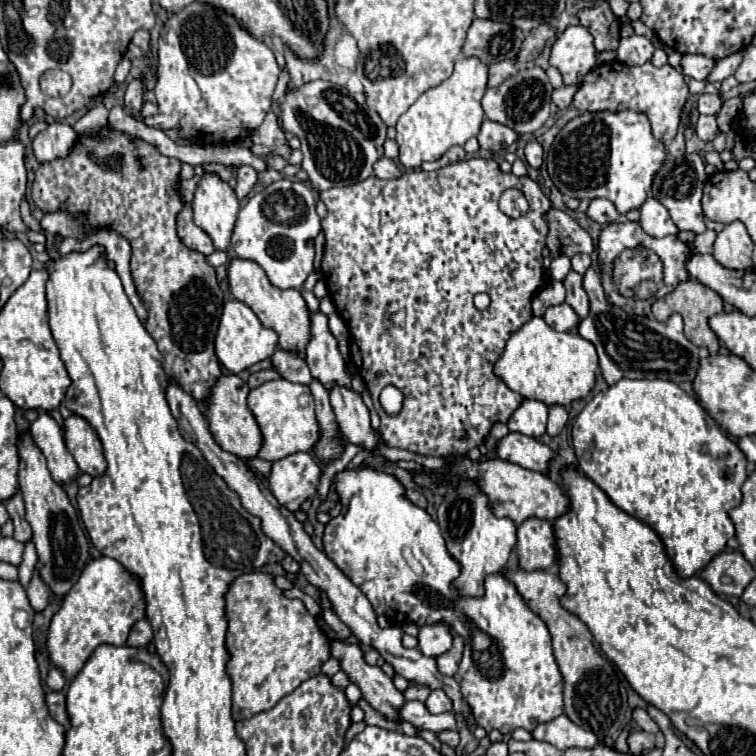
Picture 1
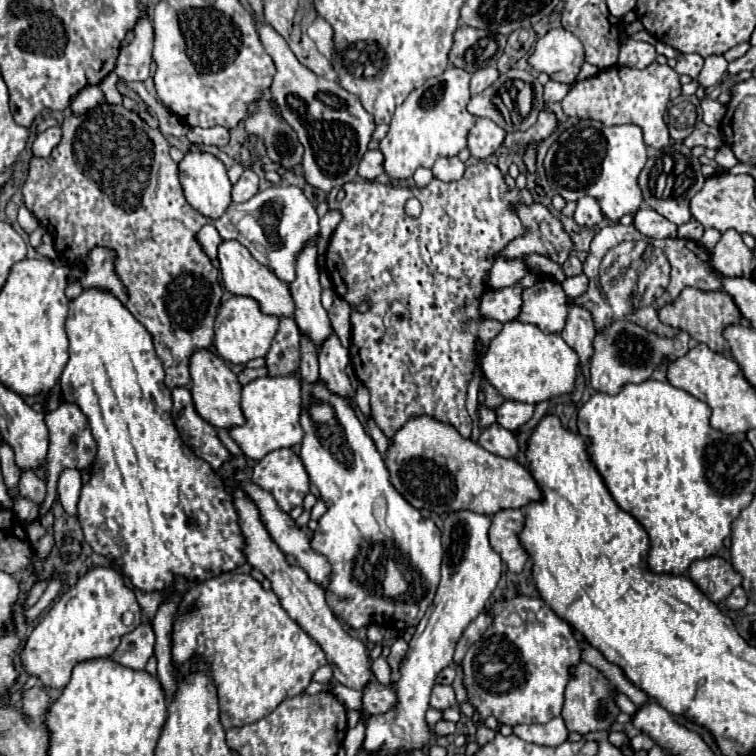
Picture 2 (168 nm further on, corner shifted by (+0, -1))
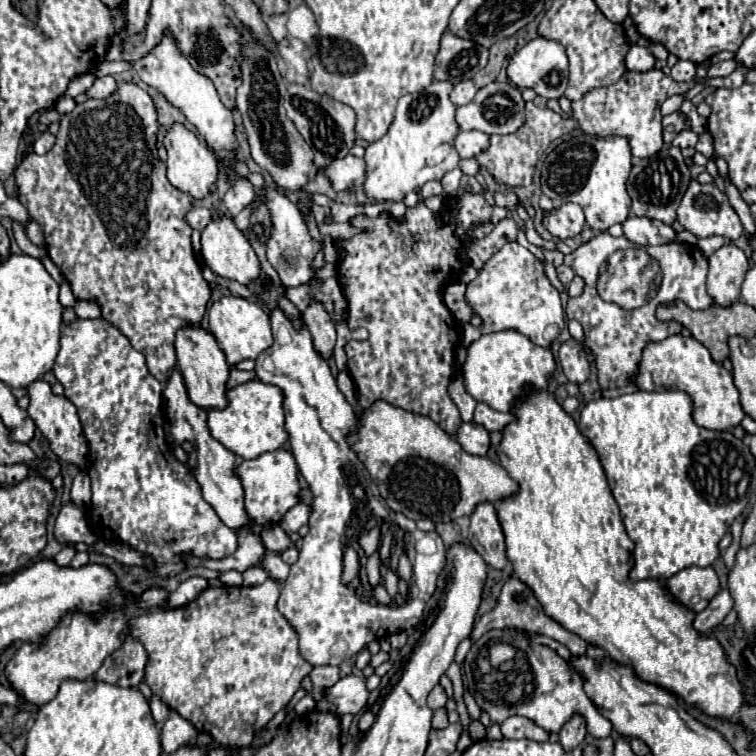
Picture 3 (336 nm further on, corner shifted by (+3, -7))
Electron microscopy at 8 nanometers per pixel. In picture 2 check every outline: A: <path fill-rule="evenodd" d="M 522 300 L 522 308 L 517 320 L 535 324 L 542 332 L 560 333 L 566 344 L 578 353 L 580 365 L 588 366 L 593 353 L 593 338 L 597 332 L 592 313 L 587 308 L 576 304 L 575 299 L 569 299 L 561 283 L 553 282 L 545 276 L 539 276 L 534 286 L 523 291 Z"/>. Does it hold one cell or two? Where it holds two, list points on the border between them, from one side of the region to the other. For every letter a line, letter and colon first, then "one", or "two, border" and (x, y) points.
A: two, border (569, 299), (566, 304), (566, 321), (560, 333)

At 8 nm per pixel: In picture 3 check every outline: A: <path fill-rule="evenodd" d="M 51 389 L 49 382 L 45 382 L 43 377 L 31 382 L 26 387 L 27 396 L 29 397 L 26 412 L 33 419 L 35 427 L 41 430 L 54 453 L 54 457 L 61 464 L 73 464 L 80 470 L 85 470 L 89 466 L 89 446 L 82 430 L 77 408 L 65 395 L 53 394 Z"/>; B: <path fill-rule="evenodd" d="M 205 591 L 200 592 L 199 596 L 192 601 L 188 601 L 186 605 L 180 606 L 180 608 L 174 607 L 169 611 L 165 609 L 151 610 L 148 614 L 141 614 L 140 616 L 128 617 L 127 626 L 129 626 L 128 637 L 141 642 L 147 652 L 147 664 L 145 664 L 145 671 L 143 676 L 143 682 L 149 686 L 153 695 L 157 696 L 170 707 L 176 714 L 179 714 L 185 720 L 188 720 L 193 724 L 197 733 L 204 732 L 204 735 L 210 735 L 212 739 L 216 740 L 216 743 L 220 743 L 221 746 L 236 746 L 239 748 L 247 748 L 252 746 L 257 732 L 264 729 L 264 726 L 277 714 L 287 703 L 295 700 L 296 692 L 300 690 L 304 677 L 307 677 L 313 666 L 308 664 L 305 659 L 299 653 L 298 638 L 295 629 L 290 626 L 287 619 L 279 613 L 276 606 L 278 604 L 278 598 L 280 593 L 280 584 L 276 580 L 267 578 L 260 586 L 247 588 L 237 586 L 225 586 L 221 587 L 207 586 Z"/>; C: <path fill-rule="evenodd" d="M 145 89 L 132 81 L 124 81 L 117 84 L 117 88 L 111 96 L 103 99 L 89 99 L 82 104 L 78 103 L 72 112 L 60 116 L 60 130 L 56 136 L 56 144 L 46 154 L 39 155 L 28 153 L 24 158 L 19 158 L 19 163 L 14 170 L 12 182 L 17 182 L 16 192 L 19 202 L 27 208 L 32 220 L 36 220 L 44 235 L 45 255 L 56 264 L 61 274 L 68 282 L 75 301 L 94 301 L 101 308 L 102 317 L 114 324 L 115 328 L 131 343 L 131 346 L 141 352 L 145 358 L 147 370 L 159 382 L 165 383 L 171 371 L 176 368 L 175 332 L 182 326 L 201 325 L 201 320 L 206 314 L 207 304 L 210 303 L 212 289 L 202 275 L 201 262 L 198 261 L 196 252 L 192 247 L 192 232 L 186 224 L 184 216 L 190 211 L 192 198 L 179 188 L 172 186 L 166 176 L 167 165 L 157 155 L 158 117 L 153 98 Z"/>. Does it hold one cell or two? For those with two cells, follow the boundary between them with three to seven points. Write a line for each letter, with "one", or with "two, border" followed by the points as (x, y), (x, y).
A: one
B: one
C: one

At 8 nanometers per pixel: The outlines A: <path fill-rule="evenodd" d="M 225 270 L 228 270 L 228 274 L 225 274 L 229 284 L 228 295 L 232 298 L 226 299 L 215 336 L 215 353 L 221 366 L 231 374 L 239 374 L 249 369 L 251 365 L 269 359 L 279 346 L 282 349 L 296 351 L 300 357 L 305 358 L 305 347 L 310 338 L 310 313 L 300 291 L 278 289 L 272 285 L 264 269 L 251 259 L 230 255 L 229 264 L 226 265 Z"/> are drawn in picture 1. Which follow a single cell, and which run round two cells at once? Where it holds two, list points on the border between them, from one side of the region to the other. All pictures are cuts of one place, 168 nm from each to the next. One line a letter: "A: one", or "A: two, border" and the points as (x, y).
A: two, border (232, 298), (235, 297), (241, 300), (265, 326), (271, 328), (277, 335), (279, 345)

